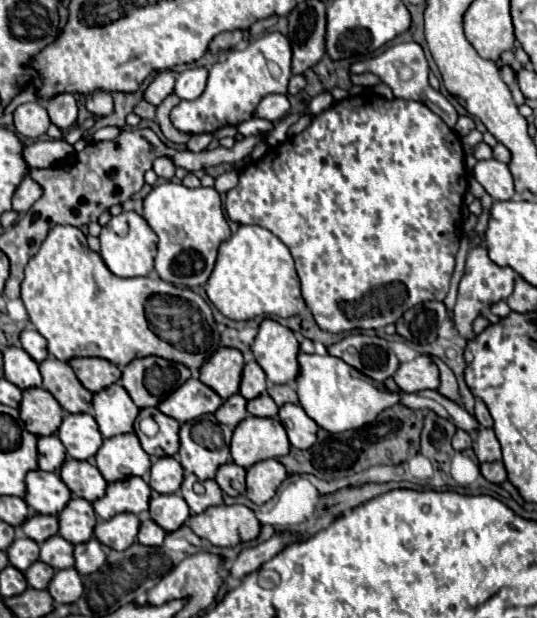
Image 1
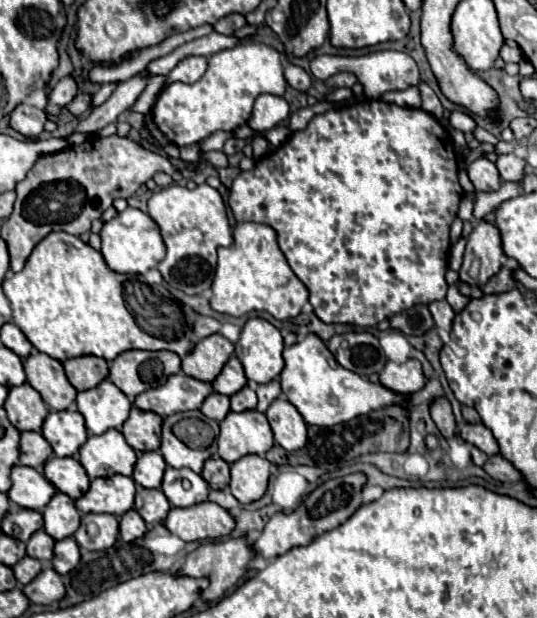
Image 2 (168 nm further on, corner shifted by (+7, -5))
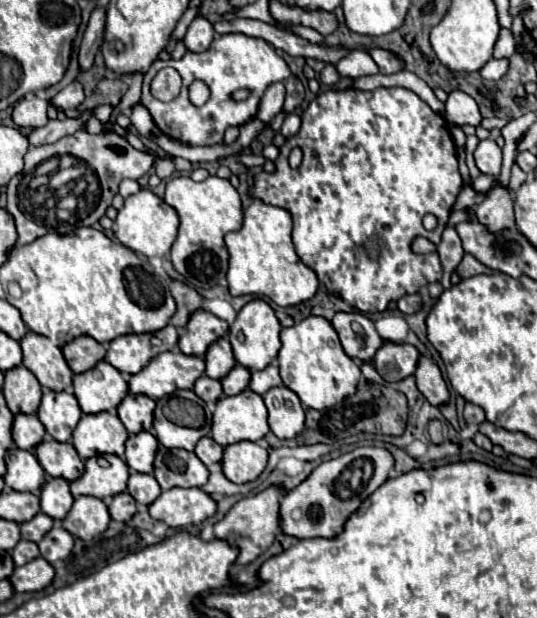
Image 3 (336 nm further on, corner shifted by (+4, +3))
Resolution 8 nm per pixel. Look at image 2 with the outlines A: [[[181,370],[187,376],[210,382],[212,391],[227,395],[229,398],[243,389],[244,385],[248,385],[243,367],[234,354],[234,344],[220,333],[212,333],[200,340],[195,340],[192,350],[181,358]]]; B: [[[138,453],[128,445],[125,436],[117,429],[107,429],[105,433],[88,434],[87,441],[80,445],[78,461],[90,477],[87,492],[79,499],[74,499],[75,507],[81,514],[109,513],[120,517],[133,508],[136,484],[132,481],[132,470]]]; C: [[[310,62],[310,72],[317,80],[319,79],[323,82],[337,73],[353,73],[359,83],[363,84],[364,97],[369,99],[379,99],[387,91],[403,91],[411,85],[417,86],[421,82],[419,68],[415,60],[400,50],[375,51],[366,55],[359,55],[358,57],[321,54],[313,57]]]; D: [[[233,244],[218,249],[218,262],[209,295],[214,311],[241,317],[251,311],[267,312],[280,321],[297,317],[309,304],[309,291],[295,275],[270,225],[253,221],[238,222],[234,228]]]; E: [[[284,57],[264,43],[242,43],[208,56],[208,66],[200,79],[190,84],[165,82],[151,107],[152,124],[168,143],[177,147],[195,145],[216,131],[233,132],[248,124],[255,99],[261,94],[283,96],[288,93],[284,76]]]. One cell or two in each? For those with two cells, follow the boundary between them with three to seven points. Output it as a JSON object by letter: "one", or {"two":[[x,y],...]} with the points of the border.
{"A":{"two":[[233,354],[222,365],[211,382]]},"B":{"two":[[131,476],[115,473],[110,476],[96,476],[90,480]]},"C":"one","D":"one","E":"one"}

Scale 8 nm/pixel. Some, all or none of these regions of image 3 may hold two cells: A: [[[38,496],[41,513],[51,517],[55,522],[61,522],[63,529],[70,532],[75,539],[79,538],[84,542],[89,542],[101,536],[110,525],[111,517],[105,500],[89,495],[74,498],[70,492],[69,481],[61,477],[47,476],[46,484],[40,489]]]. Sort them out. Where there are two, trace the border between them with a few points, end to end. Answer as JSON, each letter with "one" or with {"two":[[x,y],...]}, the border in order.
{"A":{"two":[[75,498],[69,510],[62,521]]}}

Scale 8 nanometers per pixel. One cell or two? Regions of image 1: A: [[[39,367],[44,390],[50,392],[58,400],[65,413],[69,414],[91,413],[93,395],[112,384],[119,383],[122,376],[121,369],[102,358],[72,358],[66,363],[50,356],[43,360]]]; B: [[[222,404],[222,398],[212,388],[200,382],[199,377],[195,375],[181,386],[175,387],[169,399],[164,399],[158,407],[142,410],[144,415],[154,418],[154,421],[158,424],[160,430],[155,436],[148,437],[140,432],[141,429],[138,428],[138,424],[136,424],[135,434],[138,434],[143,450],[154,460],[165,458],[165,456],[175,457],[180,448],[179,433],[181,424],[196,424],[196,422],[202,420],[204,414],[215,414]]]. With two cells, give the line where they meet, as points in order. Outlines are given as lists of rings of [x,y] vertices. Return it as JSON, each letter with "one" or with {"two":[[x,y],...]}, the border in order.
{"A":{"two":[[67,362],[77,379],[93,394]]},"B":{"two":[[158,407],[159,411],[175,419],[180,424]]}}

